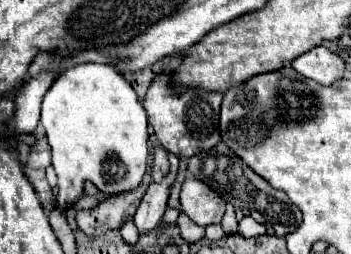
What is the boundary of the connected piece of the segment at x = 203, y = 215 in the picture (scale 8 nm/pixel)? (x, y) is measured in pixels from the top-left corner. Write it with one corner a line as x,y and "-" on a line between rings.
186,176
180,192
182,212
198,226
210,226
222,220
226,202
204,182

